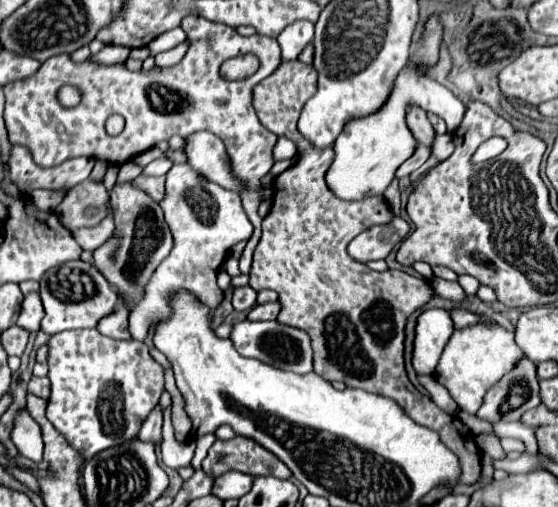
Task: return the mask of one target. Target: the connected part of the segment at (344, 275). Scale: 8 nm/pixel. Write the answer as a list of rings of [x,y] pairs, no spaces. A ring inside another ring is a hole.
[[[283,60],[275,74],[271,74],[263,82],[259,82],[259,86],[253,88],[253,106],[257,118],[273,134],[293,140],[299,150],[299,160],[289,170],[279,174],[273,182],[273,190],[275,190],[273,206],[271,212],[263,218],[263,236],[253,252],[249,284],[251,288],[259,288],[259,290],[271,288],[279,292],[279,302],[283,304],[283,308],[277,320],[309,332],[315,350],[315,372],[319,376],[325,376],[325,380],[329,382],[339,380],[345,382],[349,388],[361,388],[395,400],[407,412],[409,418],[413,418],[421,426],[435,430],[441,436],[443,444],[447,444],[447,448],[451,448],[451,452],[459,456],[461,462],[459,484],[473,484],[481,476],[481,452],[473,440],[471,430],[465,428],[465,424],[459,418],[443,412],[431,398],[421,396],[417,388],[409,382],[403,364],[403,340],[405,340],[403,328],[407,316],[413,310],[421,308],[433,296],[433,288],[429,286],[429,282],[405,274],[403,270],[387,269],[383,272],[371,270],[347,254],[347,244],[353,240],[353,236],[361,234],[373,224],[391,222],[395,214],[383,196],[371,196],[371,198],[347,202],[347,200],[339,200],[329,190],[325,182],[325,174],[335,154],[333,148],[323,148],[323,150],[311,148],[309,140],[303,140],[303,136],[297,130],[301,108],[315,92],[317,92],[317,72],[313,66],[307,66],[299,60],[293,62]]]

